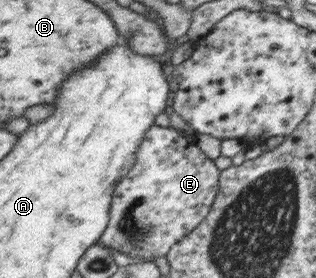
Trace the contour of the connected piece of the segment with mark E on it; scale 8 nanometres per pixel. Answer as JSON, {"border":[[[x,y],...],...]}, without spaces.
{"border":[[[153,124],[147,129],[135,153],[135,162],[129,172],[117,183],[113,192],[109,222],[102,234],[100,244],[122,252],[131,258],[153,261],[158,256],[166,256],[171,247],[181,239],[186,239],[210,213],[218,195],[220,170],[214,161],[197,146],[196,134],[185,134],[172,127]]]}

